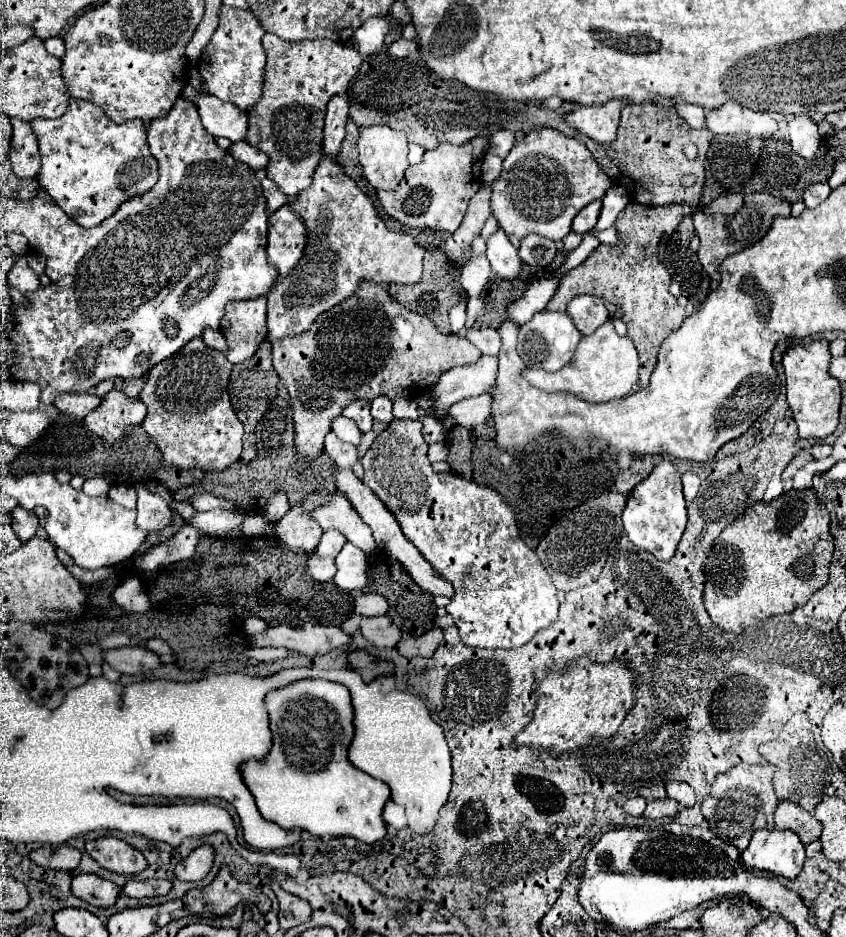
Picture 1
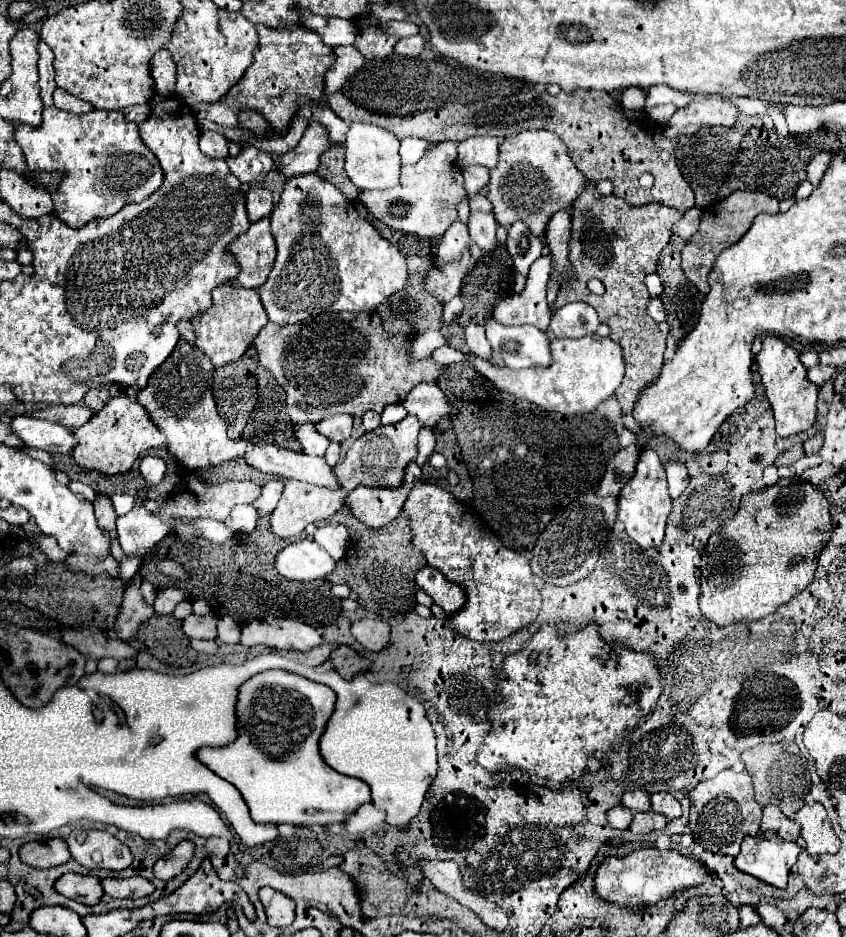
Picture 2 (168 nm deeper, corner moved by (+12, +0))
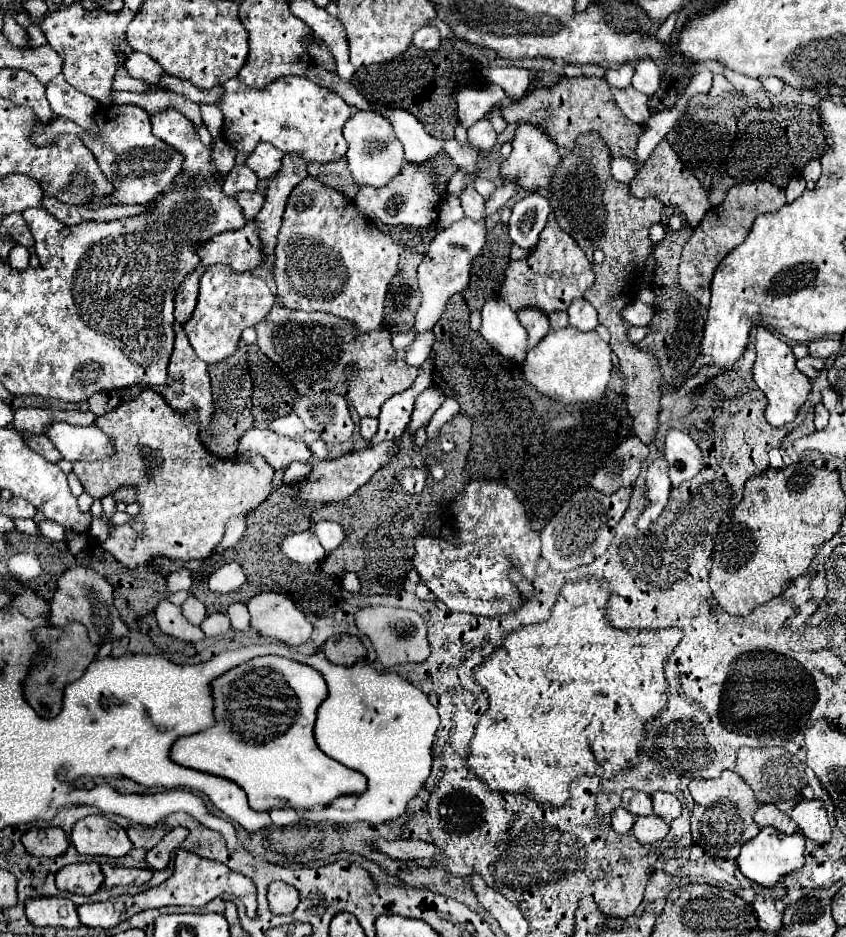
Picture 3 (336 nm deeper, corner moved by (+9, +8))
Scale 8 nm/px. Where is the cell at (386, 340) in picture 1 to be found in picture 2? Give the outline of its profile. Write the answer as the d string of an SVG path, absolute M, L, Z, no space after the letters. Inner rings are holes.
M322 313L318 317L308 317L300 323L280 327L276 323L268 323L254 339L254 347L258 351L258 361L278 377L280 385L280 365L284 377L284 391L288 395L288 415L292 423L318 423L324 417L336 413L348 413L362 417L368 409L382 413L388 403L402 401L412 387L420 381L436 383L438 377L446 371L446 367L436 365L432 359L424 359L412 363L408 359L408 349L412 345L412 337L404 335L388 335L382 329L382 321L378 313Z

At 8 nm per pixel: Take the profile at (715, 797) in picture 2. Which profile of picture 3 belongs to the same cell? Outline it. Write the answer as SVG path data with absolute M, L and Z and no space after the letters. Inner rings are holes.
M723 771L715 779L695 779L689 783L691 797L695 801L691 813L691 835L693 841L703 847L705 853L723 859L735 859L741 851L741 845L753 839L759 833L759 825L753 815L759 809L759 803L751 787L735 771Z

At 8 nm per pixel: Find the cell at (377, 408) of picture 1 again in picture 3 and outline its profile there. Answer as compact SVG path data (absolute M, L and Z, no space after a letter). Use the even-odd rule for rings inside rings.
M363 417L361 419L361 437L365 437L367 441L377 433L377 419L373 417Z

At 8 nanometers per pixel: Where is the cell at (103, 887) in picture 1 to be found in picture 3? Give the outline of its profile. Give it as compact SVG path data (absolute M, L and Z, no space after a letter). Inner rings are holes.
M97 863L67 865L57 873L57 887L79 895L93 895L103 883L103 873Z

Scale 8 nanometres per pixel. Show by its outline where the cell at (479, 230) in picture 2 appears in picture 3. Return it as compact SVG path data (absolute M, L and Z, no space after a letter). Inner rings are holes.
M467 185L467 189L463 191L461 205L469 219L473 219L473 221L485 219L485 199L473 189L473 185Z

